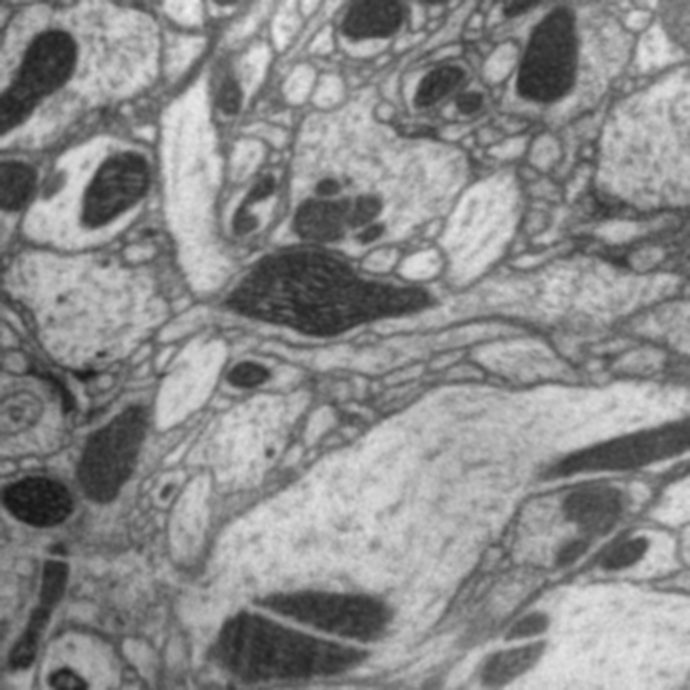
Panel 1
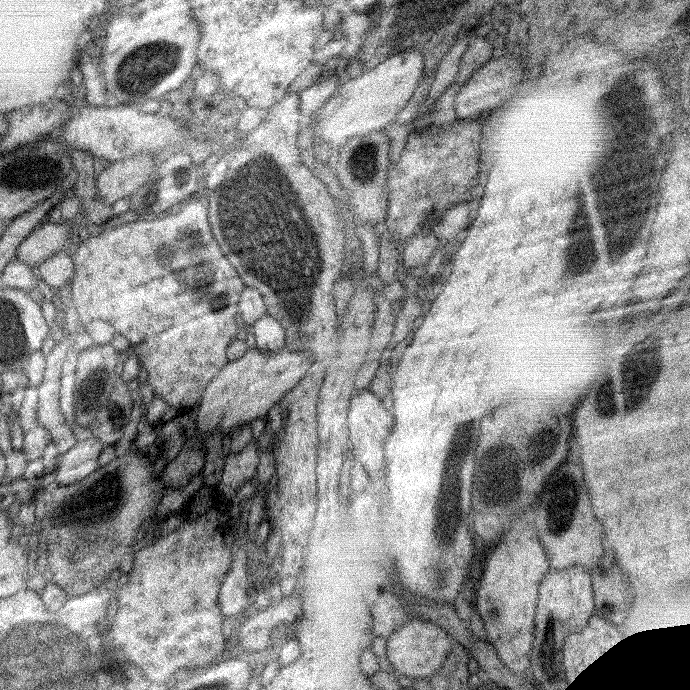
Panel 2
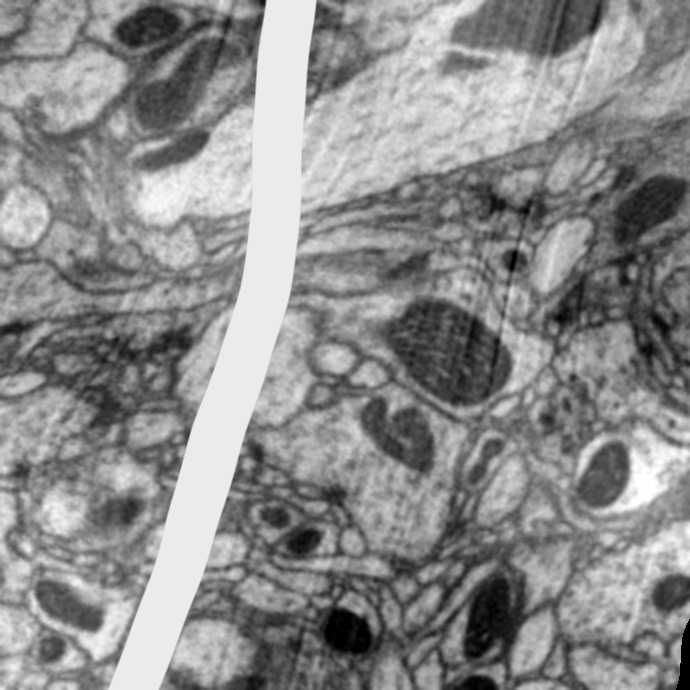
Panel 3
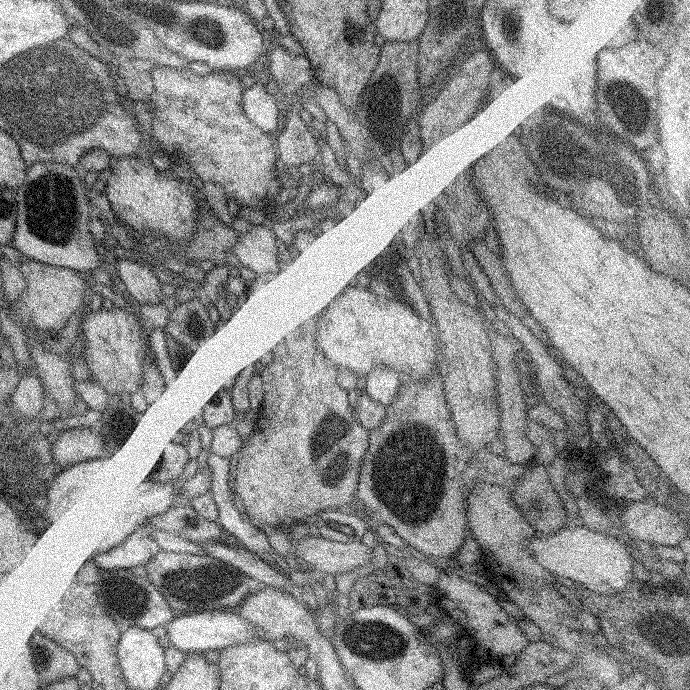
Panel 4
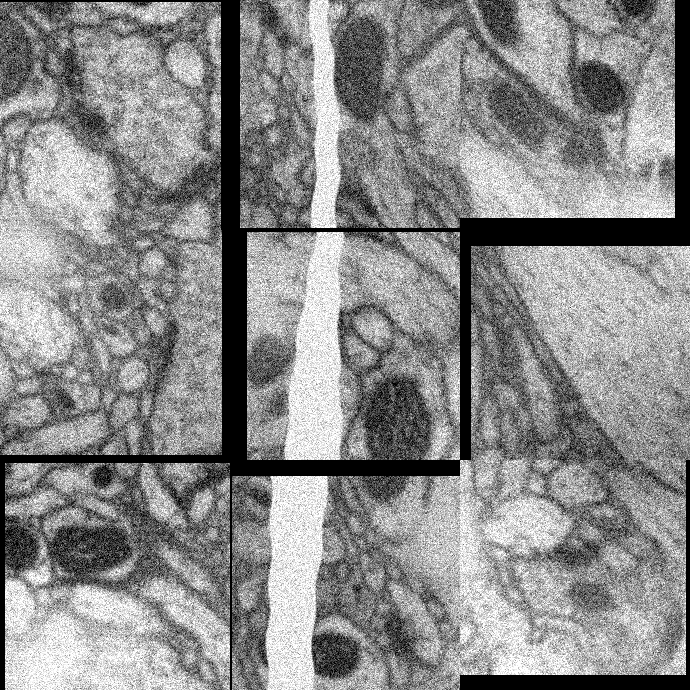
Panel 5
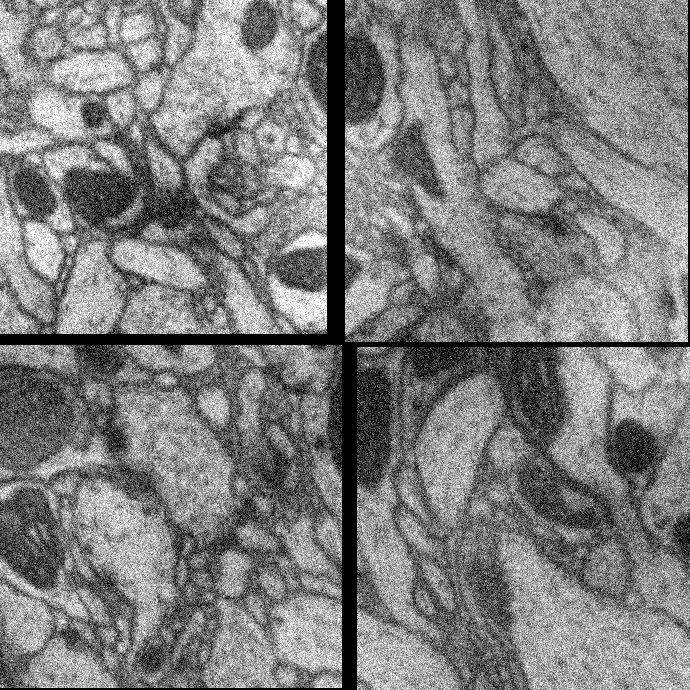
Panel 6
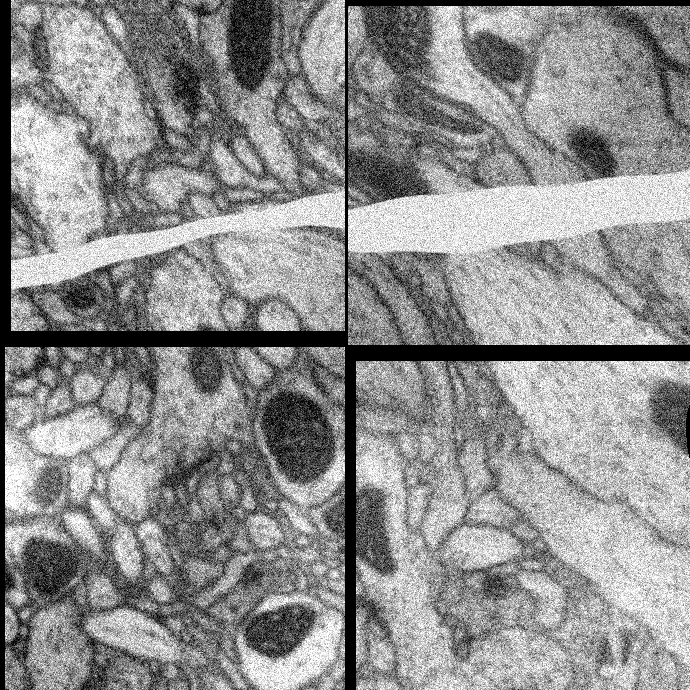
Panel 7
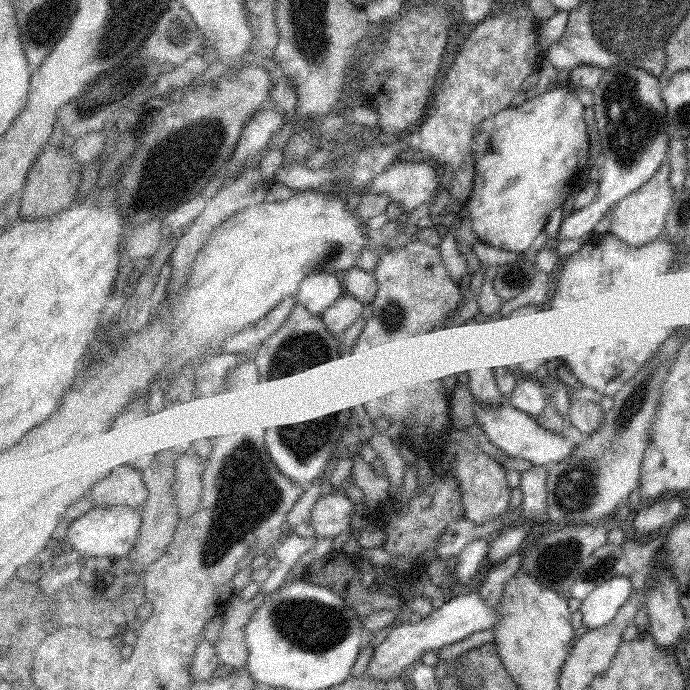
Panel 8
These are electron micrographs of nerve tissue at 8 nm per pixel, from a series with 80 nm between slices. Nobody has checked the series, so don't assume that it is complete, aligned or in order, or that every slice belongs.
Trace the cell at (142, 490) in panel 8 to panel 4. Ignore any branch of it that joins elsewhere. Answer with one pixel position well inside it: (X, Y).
(644, 521)

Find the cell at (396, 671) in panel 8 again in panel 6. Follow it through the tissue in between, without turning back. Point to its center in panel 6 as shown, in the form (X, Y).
(158, 264)

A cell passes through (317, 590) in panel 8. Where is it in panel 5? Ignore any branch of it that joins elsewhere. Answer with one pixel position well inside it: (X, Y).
(342, 673)

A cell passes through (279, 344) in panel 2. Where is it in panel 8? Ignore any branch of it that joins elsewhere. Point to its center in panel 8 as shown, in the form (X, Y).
(319, 292)

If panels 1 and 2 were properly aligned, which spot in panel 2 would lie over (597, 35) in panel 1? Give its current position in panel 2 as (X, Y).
(64, 560)

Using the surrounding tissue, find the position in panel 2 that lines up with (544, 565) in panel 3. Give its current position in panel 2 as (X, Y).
(64, 122)

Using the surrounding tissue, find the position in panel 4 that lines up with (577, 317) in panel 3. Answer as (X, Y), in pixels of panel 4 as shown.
(509, 589)

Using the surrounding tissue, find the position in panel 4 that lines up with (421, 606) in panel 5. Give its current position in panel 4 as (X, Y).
(488, 605)

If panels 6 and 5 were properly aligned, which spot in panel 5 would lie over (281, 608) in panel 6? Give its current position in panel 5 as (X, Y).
(286, 251)

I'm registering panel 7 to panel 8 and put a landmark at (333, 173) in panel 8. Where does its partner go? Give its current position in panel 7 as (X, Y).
(243, 181)

